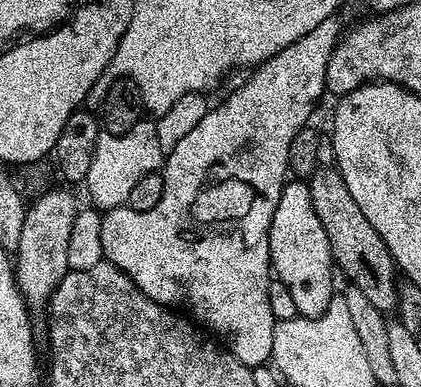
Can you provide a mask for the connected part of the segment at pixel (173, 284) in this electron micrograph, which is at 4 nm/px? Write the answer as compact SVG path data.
M336 16L323 19L315 31L307 31L303 39L295 39L283 51L279 51L268 61L261 62L252 70L253 73L222 105L214 104L207 115L197 124L193 130L180 143L175 143L173 149L168 150L165 164L163 166L163 199L151 207L151 211L135 211L130 209L128 204L121 203L118 209L113 209L108 214L102 216L103 223L103 251L104 260L110 261L119 271L133 280L135 287L147 295L155 303L166 306L174 311L184 311L198 326L204 327L214 338L219 339L220 344L228 349L239 363L250 367L266 364L273 356L273 336L275 335L275 320L270 304L268 303L268 287L271 280L271 266L269 264L269 232L271 231L271 219L275 215L275 207L279 207L281 192L287 184L287 174L289 168L289 152L291 151L291 139L299 135L301 129L310 124L309 116L313 113L313 108L317 105L317 100L321 96L326 96L325 80L327 79L327 63L331 63L331 55L337 47L337 42L343 36L343 28L337 22Z

